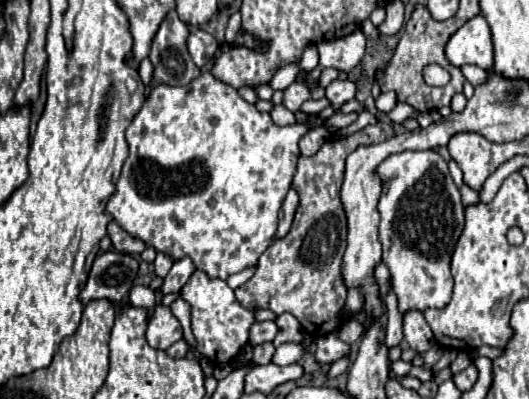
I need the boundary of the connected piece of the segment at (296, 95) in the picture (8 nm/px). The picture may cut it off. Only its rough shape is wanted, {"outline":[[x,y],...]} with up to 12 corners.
{"outline":[[300,82],[284,90],[284,104],[296,112],[310,98],[308,88]]}

